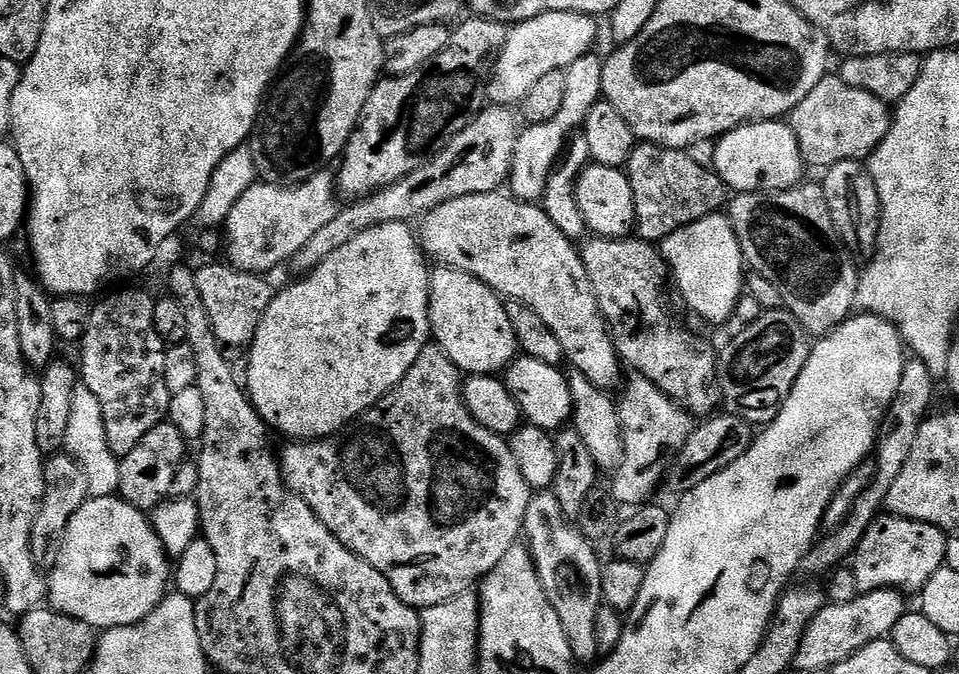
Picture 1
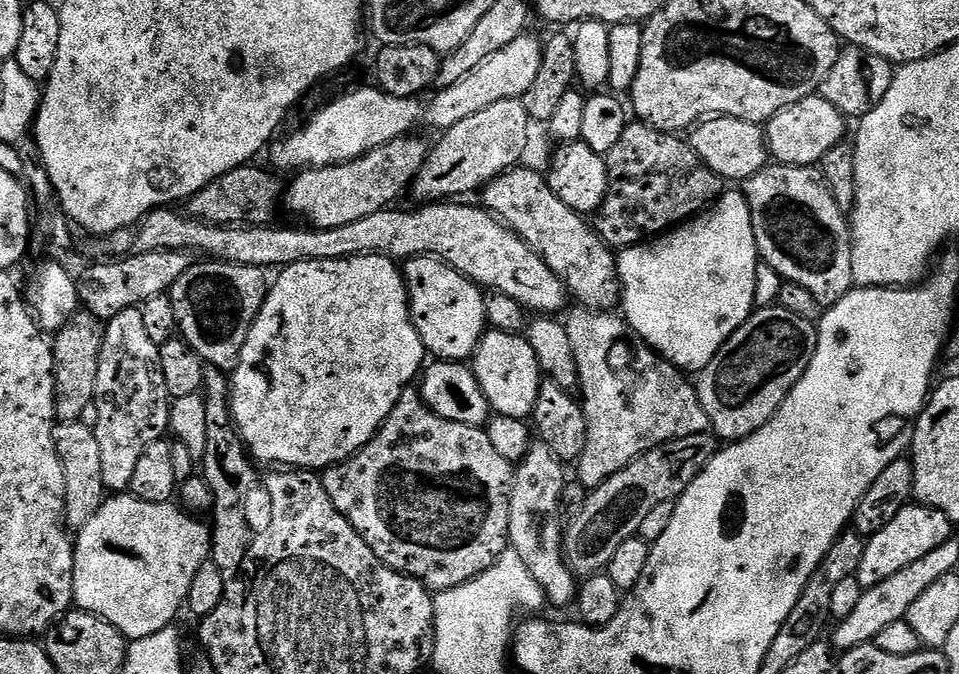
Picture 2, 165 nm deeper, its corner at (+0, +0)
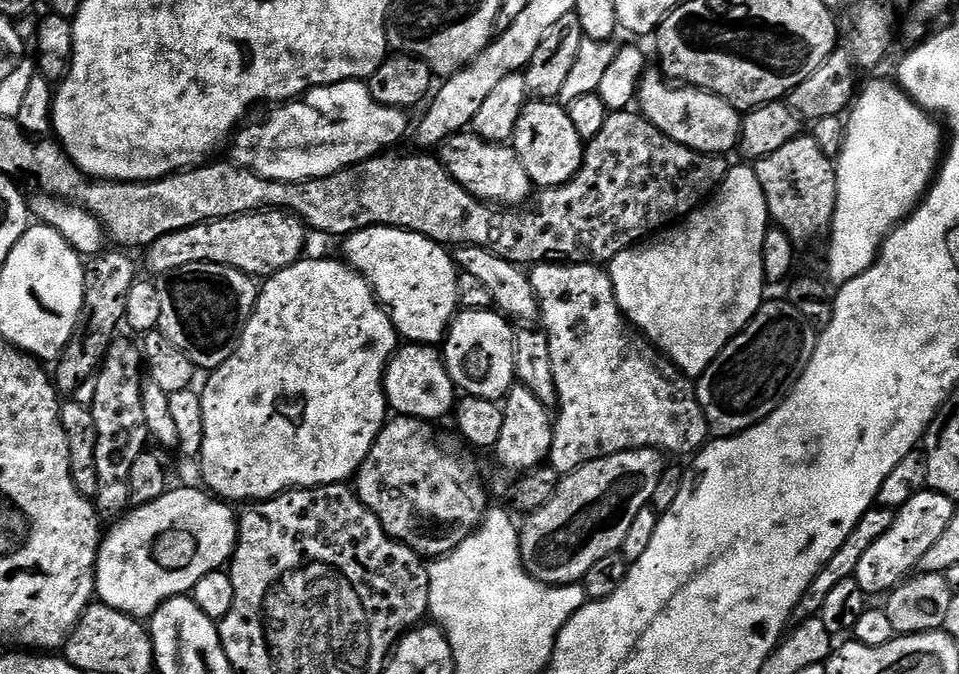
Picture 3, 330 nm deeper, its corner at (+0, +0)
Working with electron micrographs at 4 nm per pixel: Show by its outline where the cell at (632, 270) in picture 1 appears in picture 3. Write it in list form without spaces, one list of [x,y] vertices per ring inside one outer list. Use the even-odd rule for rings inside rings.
[[[465,130],[440,145],[438,159],[458,186],[485,204],[515,208],[527,205],[533,199],[534,185],[530,174],[526,174],[526,166],[522,166],[518,154],[507,143],[494,144],[491,140],[483,140],[475,131]]]

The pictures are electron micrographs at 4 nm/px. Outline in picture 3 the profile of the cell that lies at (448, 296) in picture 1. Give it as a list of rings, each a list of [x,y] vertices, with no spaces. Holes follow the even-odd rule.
[[[363,228],[343,244],[343,259],[368,279],[397,333],[410,344],[439,345],[460,308],[460,272],[453,253],[445,245],[401,228]]]

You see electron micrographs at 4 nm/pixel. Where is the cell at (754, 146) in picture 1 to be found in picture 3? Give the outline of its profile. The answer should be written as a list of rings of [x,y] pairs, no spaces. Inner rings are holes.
[[[645,71],[638,93],[639,111],[662,134],[705,154],[728,154],[740,142],[741,113],[730,102],[701,88],[677,86],[669,82],[659,71]]]

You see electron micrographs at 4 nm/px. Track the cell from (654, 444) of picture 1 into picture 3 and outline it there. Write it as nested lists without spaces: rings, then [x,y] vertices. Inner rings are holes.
[[[545,262],[535,265],[531,269],[530,279],[534,288],[534,294],[540,303],[539,323],[542,330],[548,336],[550,342],[550,366],[554,370],[554,386],[558,386],[558,398],[560,403],[558,411],[554,416],[554,427],[552,429],[552,445],[547,463],[559,474],[577,472],[584,464],[595,460],[601,460],[607,456],[613,456],[619,452],[629,452],[635,448],[655,448],[665,454],[681,452],[682,455],[691,457],[700,451],[710,440],[710,429],[708,419],[704,417],[702,406],[696,397],[696,384],[685,376],[667,356],[661,354],[654,347],[651,340],[645,338],[637,329],[628,323],[623,312],[620,311],[612,277],[608,275],[603,267],[594,264],[570,264],[567,262]]]

